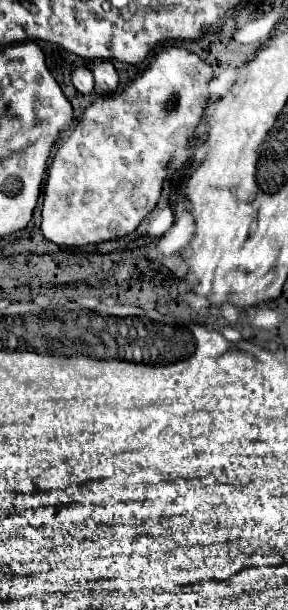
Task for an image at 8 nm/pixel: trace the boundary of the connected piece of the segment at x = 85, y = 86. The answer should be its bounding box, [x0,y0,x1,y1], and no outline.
[71,66,93,94]

